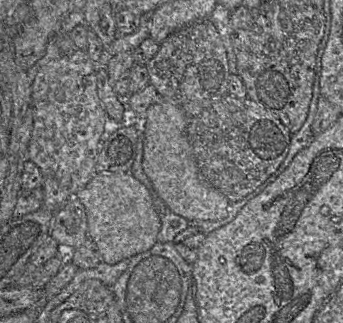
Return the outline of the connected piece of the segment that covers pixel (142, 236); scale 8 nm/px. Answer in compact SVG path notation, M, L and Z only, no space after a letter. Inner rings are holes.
M129 172L96 173L76 193L86 210L87 232L98 247L103 262L113 265L151 249L161 223L147 188Z

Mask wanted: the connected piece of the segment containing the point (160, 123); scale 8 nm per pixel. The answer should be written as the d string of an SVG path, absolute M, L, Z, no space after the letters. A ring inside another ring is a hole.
M159 97L148 108L146 119L140 121L144 134L143 170L167 207L186 220L224 219L229 200L203 181L186 132L182 107Z

